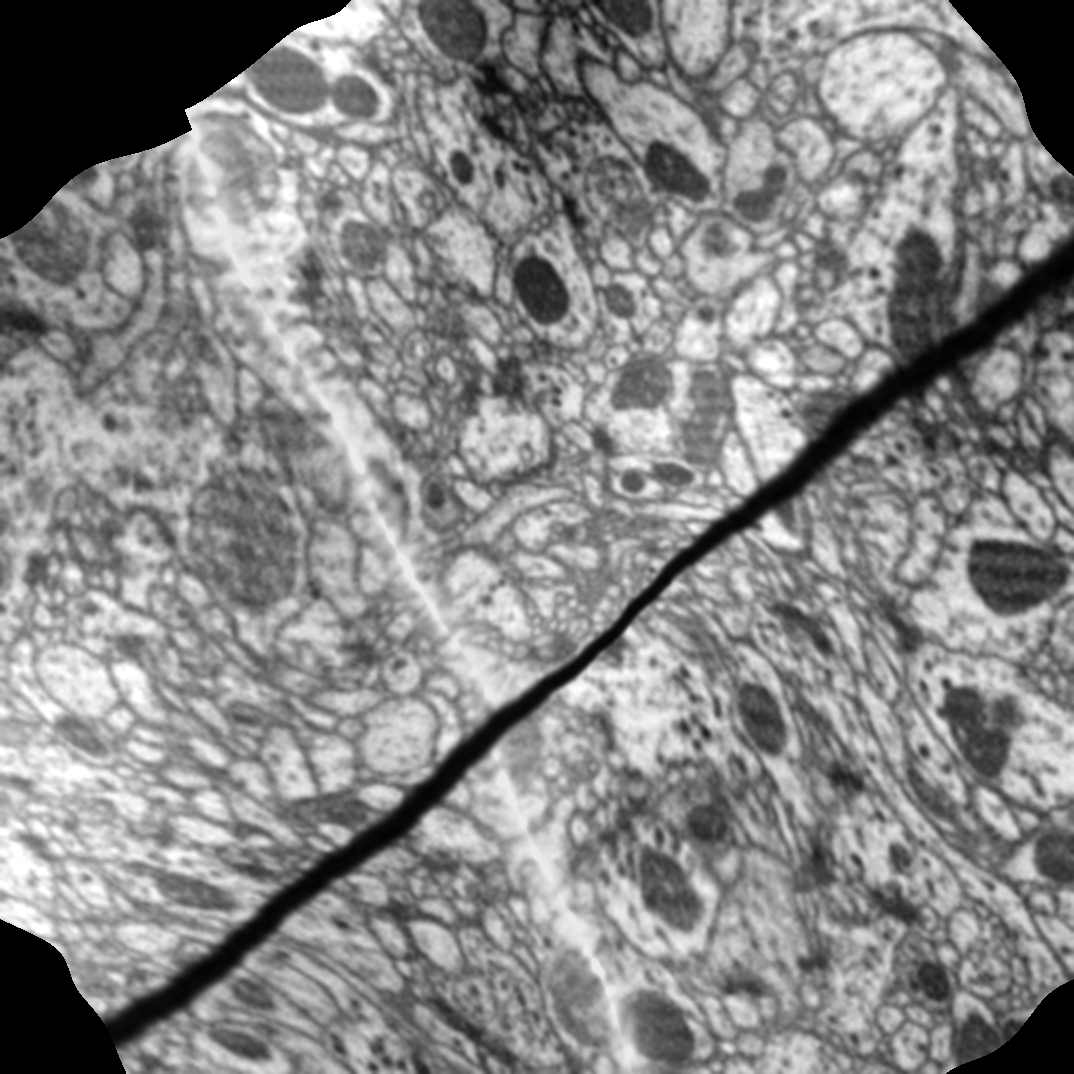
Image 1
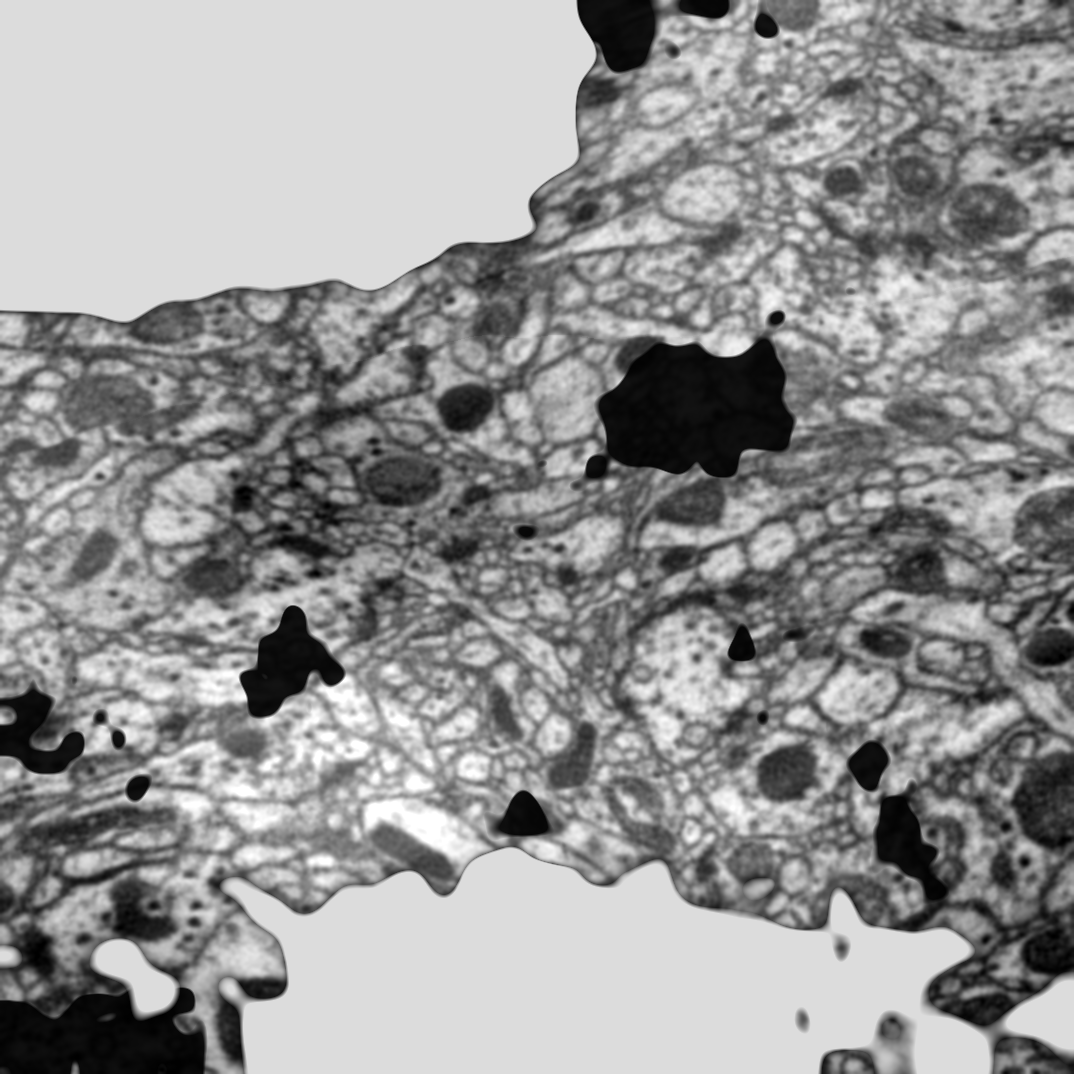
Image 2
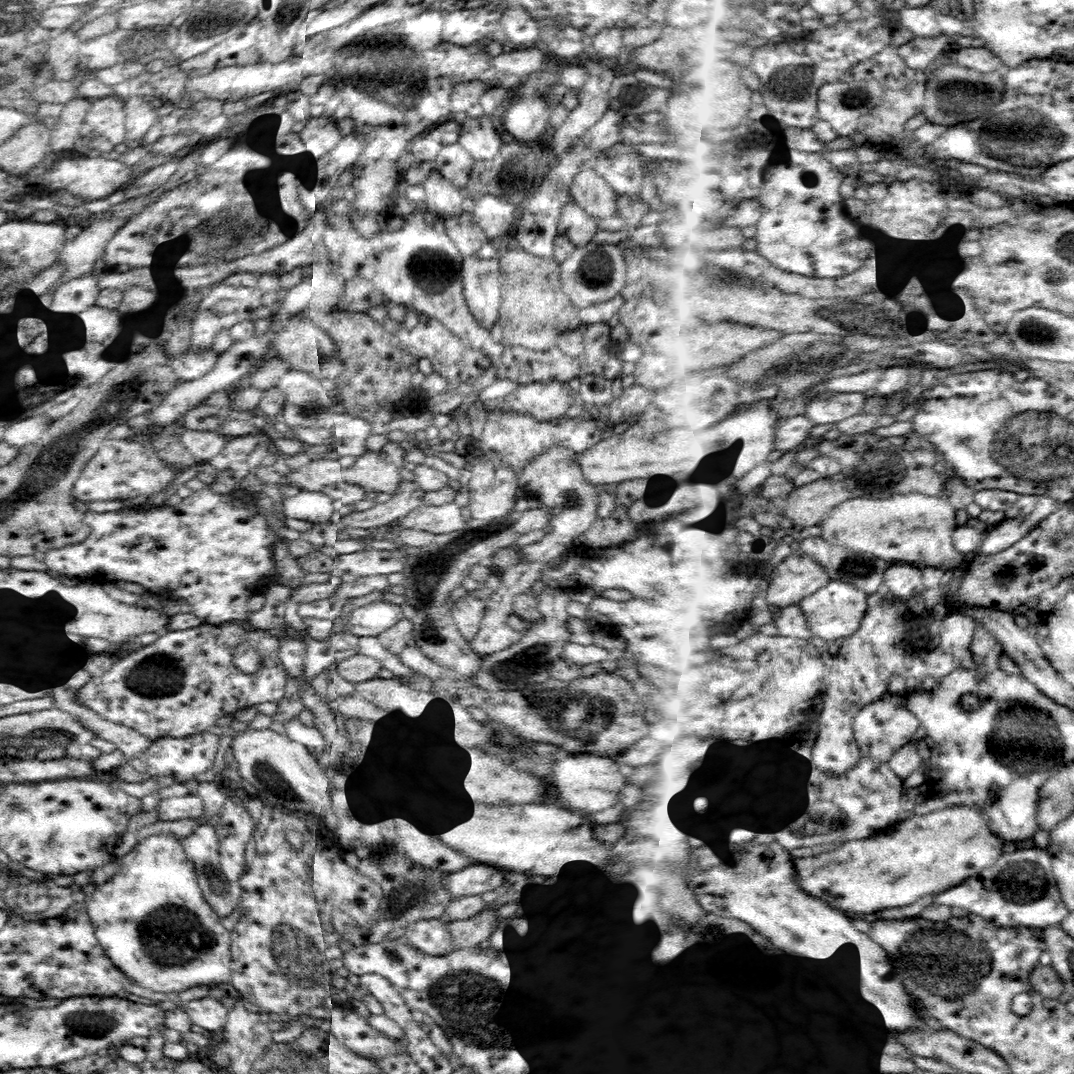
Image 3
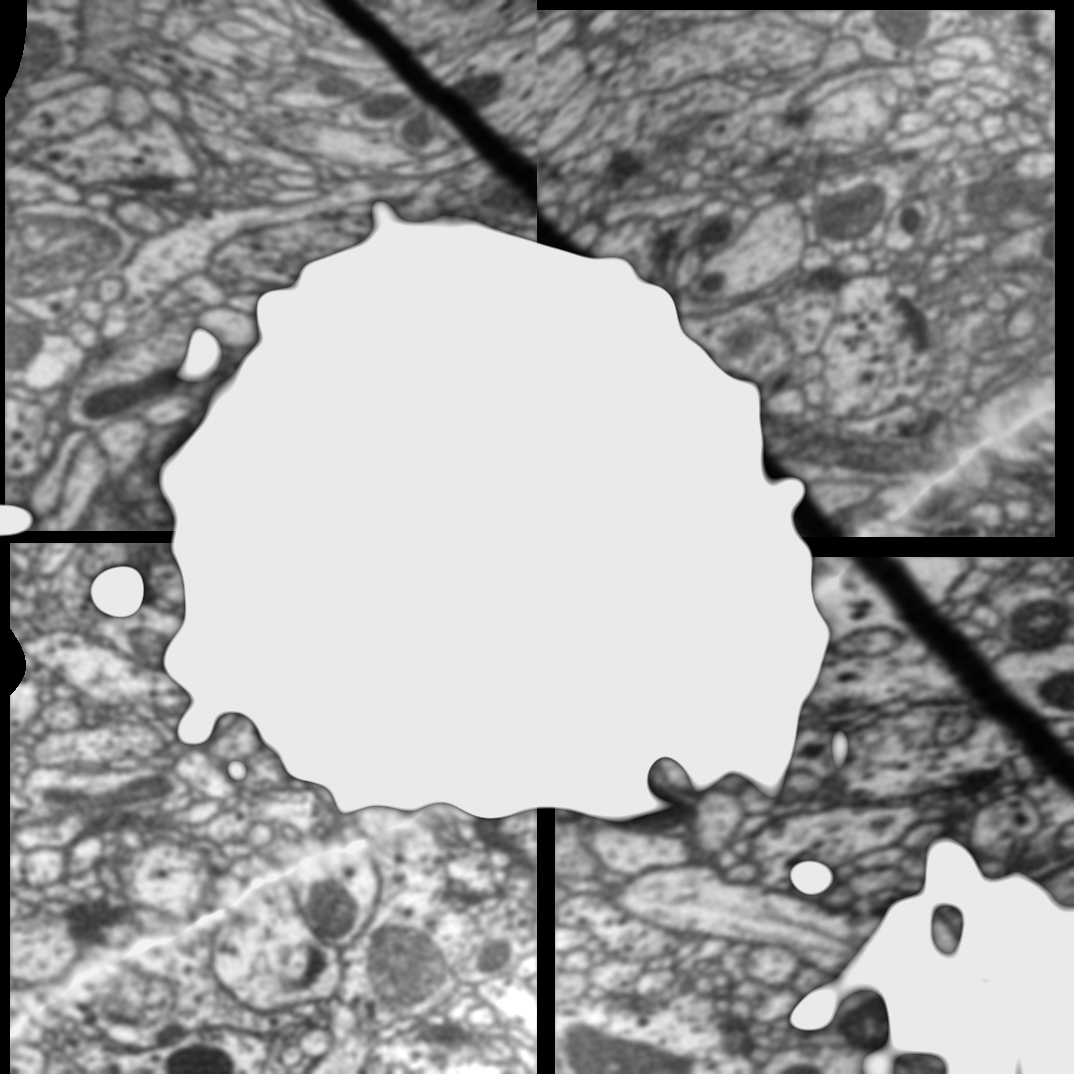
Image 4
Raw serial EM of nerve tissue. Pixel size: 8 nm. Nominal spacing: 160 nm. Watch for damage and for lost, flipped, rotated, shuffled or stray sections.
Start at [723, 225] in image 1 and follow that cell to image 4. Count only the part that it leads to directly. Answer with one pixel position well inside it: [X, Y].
[717, 819]

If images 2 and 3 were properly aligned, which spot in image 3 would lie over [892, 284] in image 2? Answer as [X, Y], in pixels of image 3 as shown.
[914, 195]

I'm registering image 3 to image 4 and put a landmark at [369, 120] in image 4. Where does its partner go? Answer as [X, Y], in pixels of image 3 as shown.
[239, 44]

